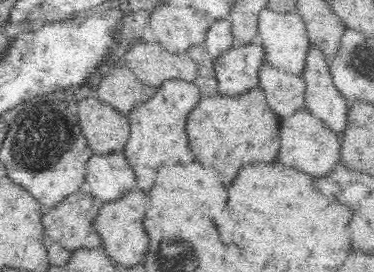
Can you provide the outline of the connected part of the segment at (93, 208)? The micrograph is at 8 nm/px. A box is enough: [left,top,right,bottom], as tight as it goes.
[41,188,102,250]

